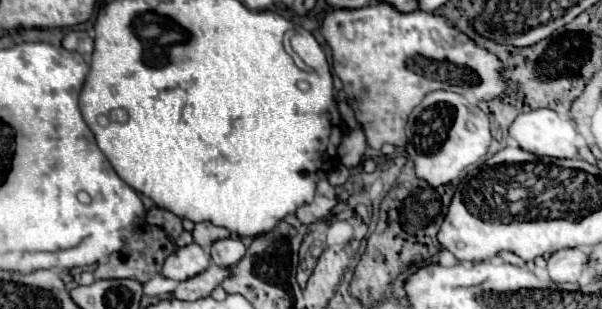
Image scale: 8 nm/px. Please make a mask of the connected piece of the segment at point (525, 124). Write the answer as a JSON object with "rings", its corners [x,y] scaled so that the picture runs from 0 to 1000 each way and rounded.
{"rings":[[[912,350],[882,356],[855,382],[846,434],[862,472],[892,505],[915,511],[955,511],[958,505],[958,408],[949,382],[939,382]]]}

